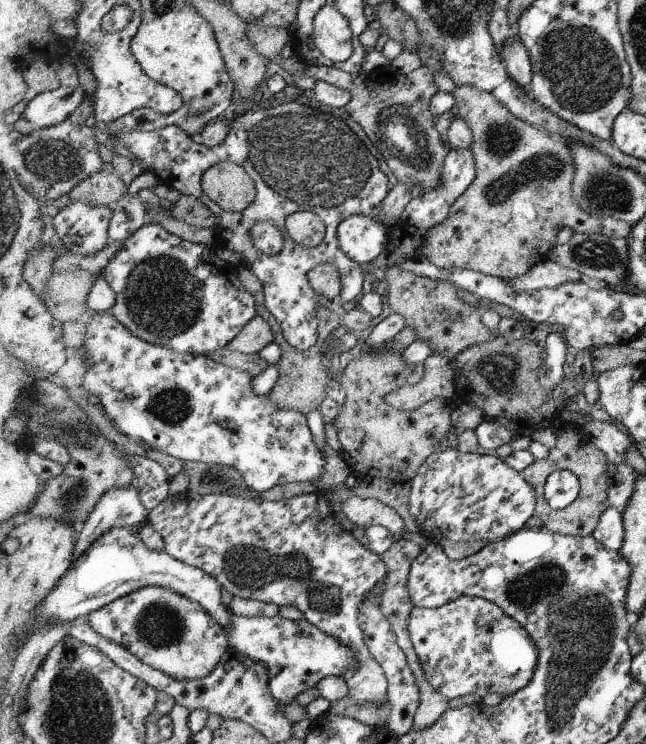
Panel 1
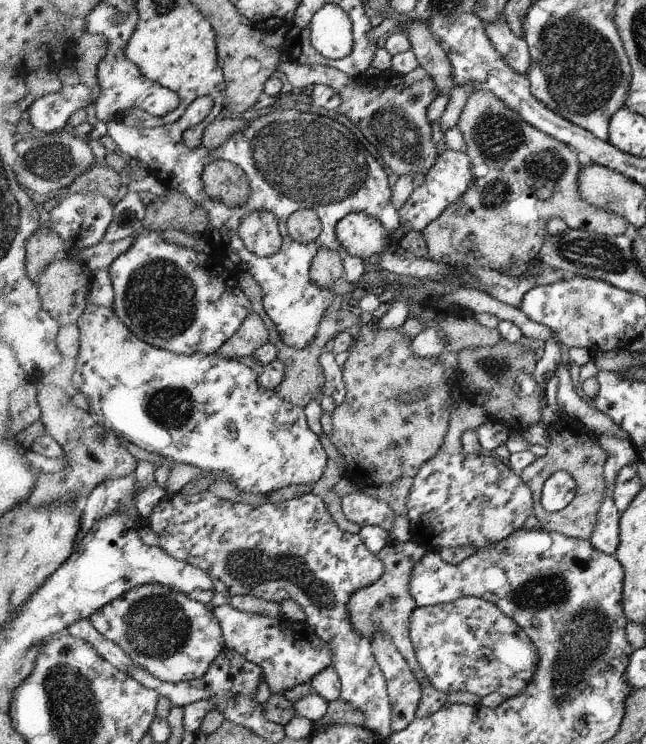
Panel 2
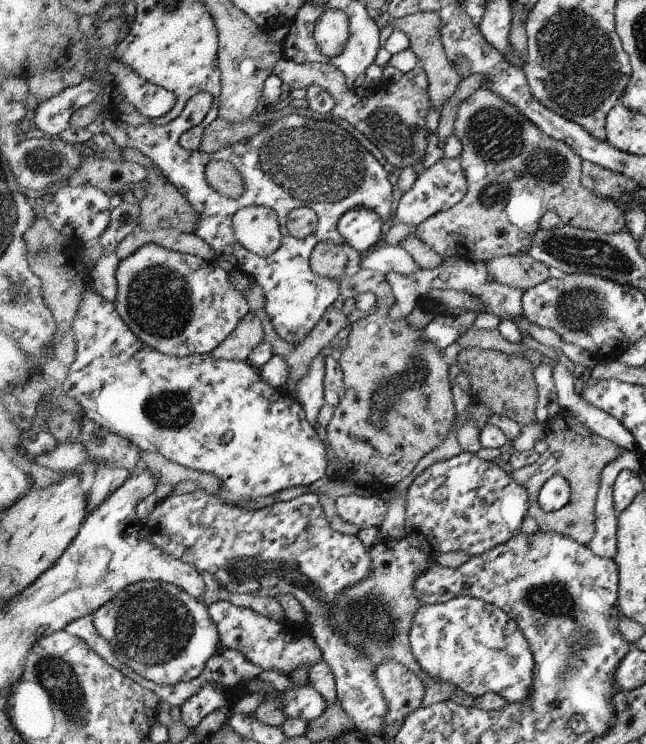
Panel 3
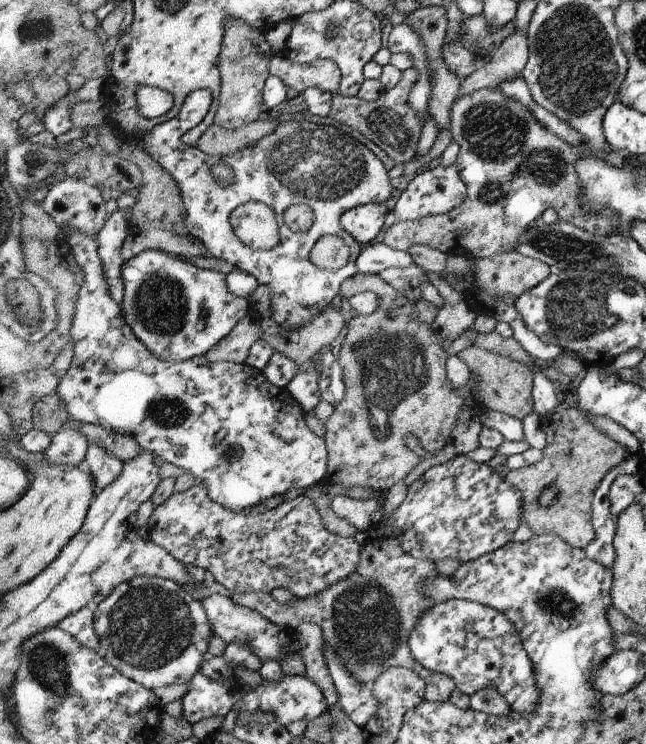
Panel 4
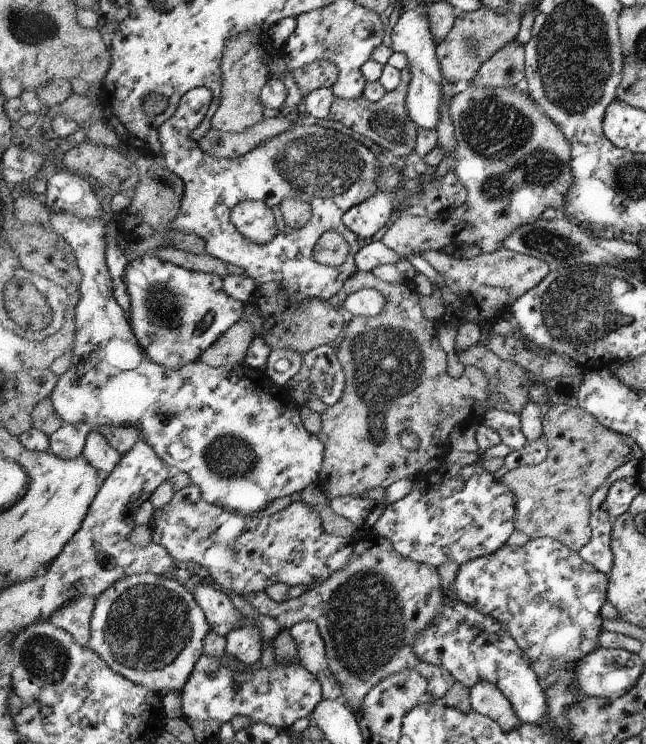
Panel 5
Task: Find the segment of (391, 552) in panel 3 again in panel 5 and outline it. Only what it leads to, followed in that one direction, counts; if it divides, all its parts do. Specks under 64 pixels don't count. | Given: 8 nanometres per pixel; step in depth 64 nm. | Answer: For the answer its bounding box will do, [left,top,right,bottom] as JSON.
[246,537,456,711]

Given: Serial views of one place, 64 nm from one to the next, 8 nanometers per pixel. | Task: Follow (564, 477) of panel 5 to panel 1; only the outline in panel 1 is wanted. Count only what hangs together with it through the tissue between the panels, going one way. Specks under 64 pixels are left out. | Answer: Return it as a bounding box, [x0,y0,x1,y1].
[522,421,610,537]

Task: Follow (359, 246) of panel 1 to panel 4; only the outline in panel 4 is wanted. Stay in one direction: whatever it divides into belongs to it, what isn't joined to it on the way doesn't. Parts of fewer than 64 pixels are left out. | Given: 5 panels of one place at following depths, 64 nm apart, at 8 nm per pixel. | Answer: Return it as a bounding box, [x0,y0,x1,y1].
[342,203,387,245]

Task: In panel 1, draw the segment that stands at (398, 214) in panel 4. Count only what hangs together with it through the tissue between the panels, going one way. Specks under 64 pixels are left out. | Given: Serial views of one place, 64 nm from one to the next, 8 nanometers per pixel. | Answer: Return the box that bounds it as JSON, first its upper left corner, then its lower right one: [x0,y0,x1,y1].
[400,149,475,229]

